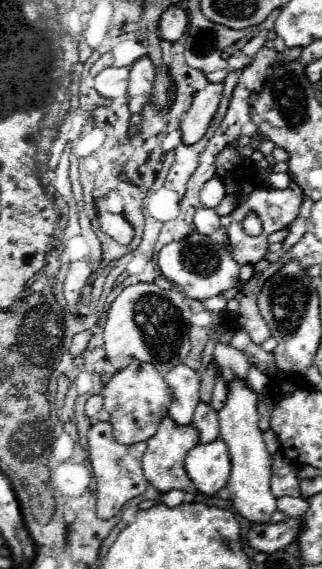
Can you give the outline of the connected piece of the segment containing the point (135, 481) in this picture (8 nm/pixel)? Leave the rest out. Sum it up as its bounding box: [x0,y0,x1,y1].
[88,422,148,518]

